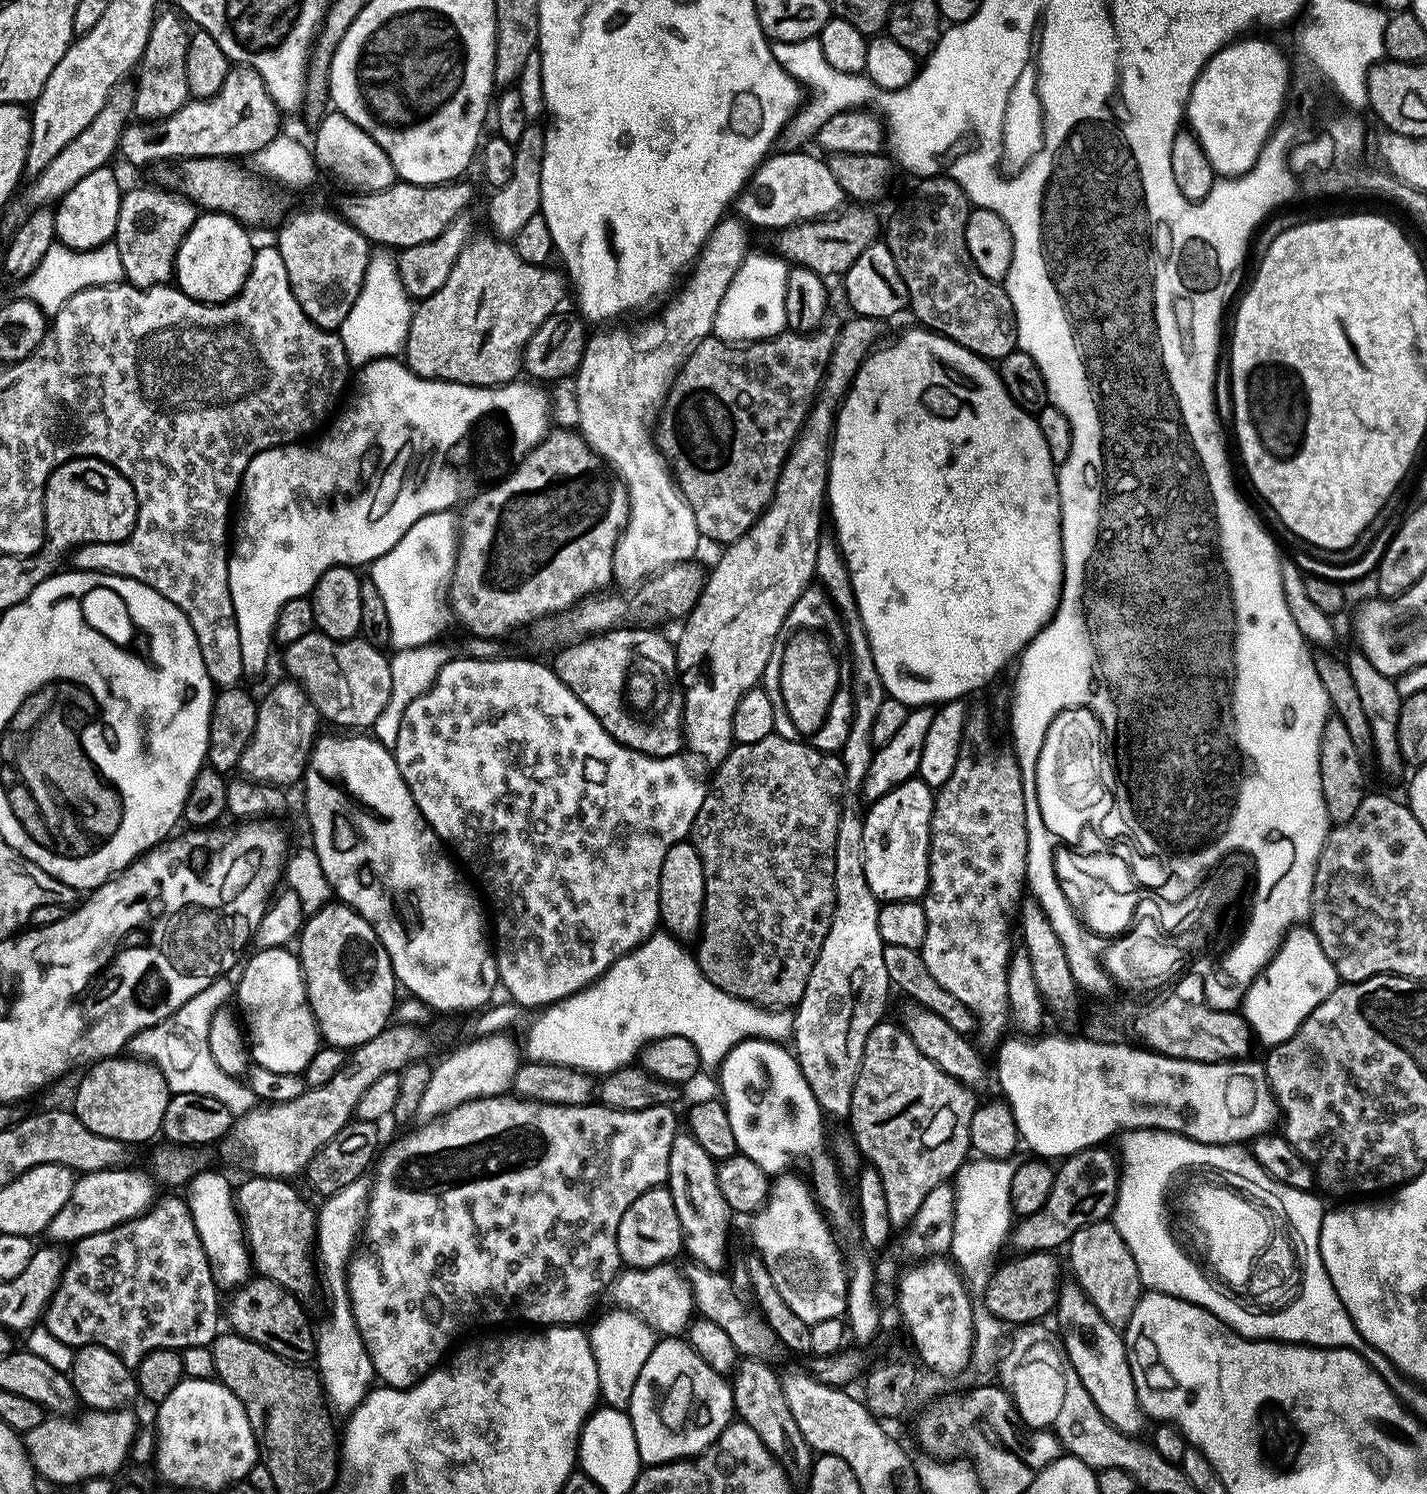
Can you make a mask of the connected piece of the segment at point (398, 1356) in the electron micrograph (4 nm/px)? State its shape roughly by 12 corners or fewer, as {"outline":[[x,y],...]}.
{"outline":[[668,1104],[458,1105],[374,1164],[346,1287],[409,1389],[579,1325]]}

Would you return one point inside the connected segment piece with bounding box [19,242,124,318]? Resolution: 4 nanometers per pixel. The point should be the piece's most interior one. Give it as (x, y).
(62, 272)

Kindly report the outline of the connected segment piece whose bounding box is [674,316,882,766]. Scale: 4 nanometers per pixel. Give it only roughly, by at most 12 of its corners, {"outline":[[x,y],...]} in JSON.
{"outline":[[881,321],[836,332],[756,524],[675,641],[684,744],[711,766],[813,583],[836,414]]}

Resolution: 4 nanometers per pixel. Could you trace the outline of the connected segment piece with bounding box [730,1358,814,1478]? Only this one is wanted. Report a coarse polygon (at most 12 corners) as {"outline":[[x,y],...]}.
{"outline":[[763,1359],[731,1377],[735,1415],[789,1477],[807,1477],[814,1453]]}

